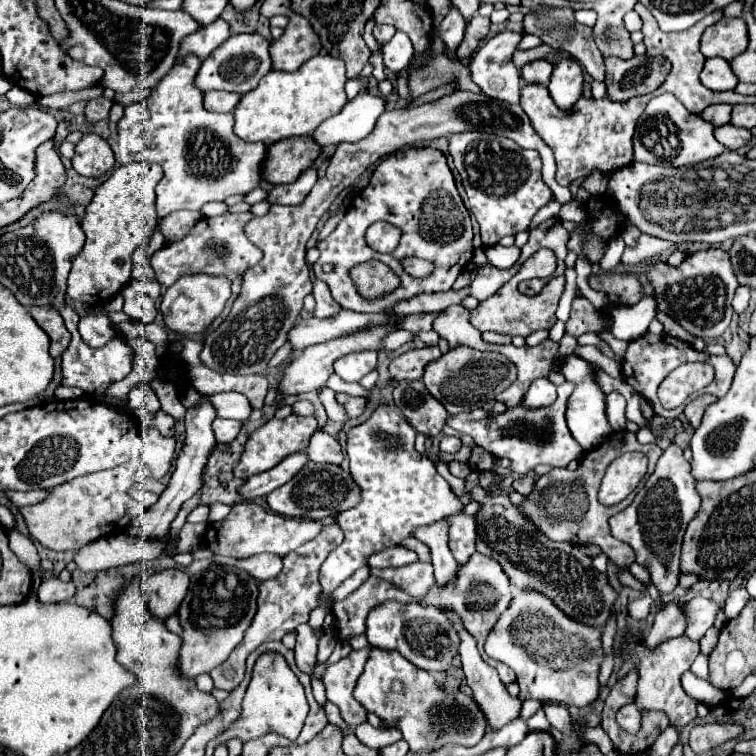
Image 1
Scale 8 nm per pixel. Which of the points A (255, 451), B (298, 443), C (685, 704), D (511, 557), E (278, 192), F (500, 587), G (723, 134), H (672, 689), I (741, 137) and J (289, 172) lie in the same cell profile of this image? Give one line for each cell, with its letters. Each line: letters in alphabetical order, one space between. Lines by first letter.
A B
C H
D
E
F
G I
J

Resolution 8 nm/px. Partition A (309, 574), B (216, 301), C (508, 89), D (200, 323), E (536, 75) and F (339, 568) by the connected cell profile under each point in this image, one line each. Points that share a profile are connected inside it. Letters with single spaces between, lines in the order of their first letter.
A
B D
C
E
F

